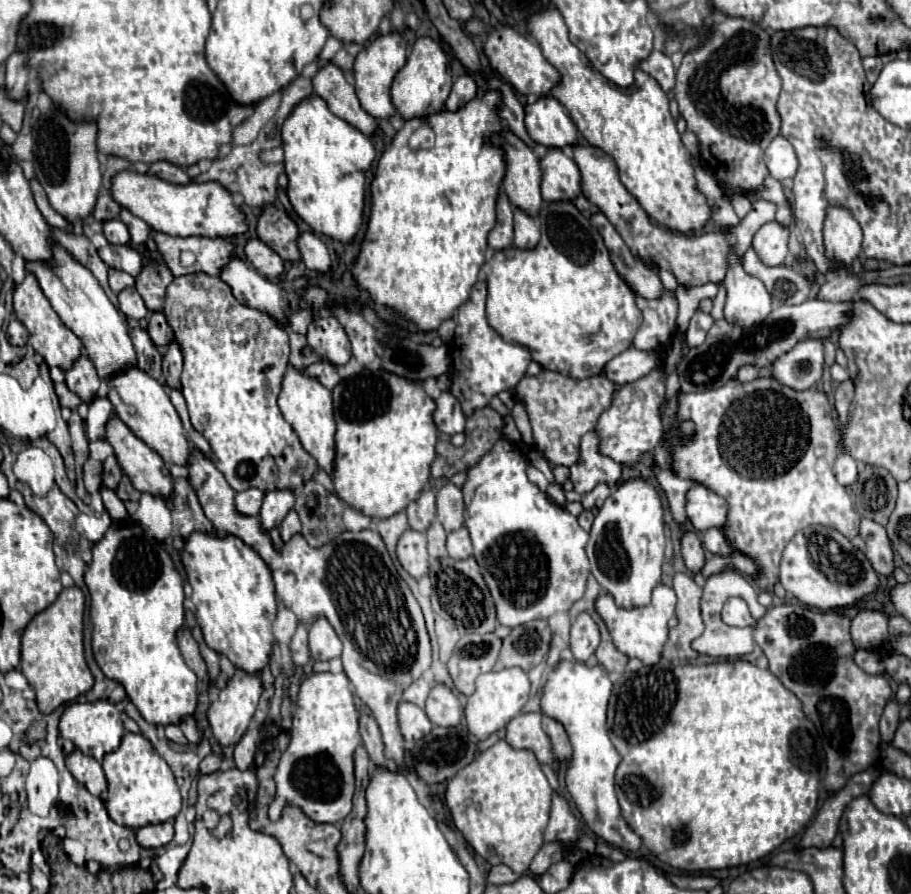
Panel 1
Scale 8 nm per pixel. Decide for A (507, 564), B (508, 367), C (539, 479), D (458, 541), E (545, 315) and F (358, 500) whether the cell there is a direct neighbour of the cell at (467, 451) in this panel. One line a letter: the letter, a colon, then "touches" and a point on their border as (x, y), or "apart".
A: touches (484, 454)
B: touches (477, 410)
C: apart
D: apart
E: apart
F: touches (434, 458)

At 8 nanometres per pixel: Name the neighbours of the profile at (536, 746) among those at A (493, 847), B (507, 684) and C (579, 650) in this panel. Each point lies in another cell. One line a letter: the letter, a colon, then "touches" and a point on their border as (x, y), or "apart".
A: touches (523, 748)
B: touches (511, 718)
C: apart

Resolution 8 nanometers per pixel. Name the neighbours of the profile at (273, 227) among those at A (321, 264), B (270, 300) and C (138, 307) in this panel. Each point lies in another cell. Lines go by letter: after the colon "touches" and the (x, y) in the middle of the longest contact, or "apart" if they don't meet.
A: touches (298, 246)
B: apart
C: apart

